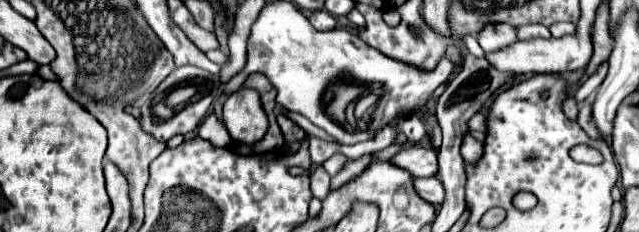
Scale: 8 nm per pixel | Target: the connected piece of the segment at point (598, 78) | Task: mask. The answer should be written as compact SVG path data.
M603 63L603 67L599 67L585 83L583 83L583 87L577 91L577 95L575 95L575 99L579 101L579 103L583 103L589 95L593 95L595 93L595 89L603 83L603 79L605 79L605 75L607 75L607 63Z

